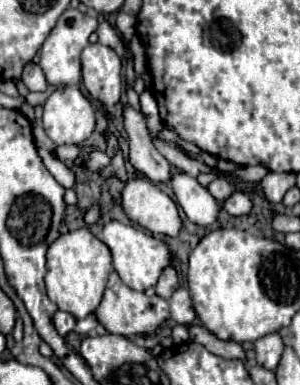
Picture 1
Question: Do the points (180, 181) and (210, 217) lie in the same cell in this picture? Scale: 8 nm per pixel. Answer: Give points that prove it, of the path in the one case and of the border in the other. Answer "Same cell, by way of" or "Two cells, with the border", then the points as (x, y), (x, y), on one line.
Same cell, by way of (187, 203)

